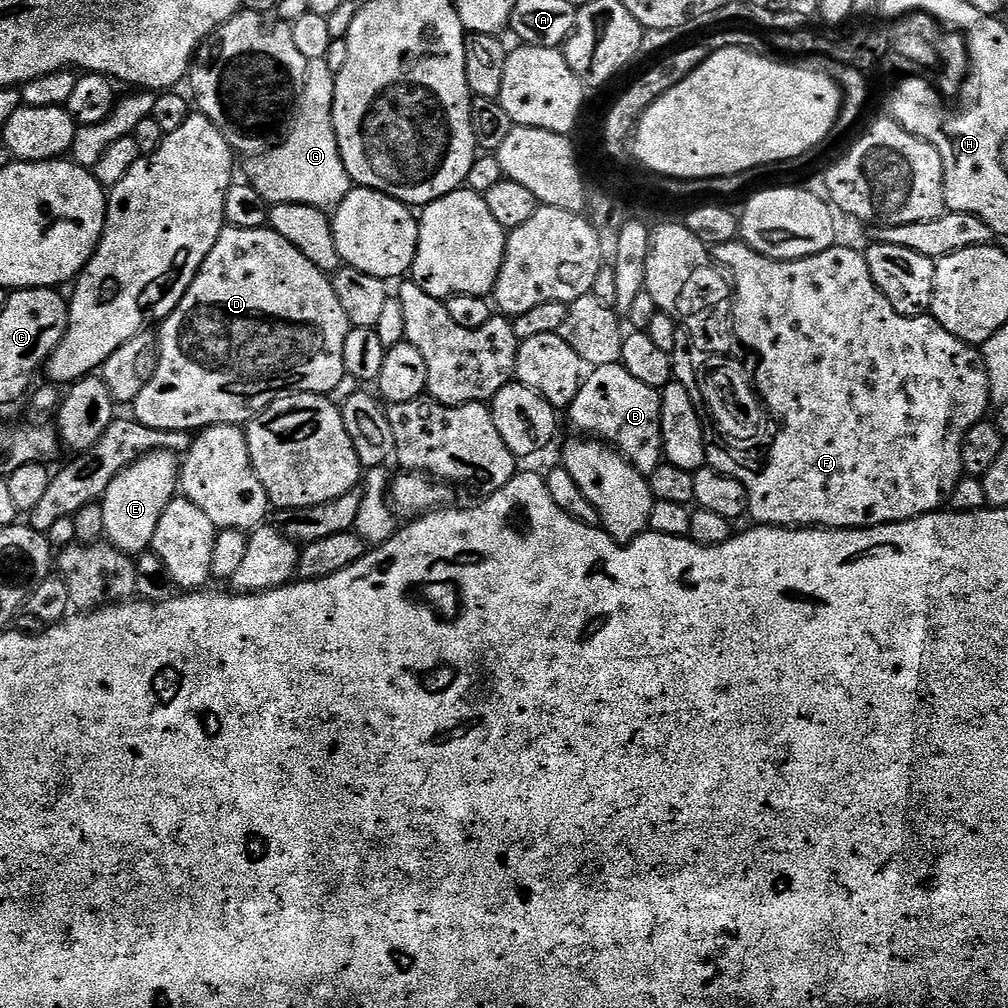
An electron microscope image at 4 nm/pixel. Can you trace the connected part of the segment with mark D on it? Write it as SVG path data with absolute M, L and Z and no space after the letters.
M226 226L220 232L218 242L214 242L214 250L202 262L194 282L190 282L190 290L178 302L175 310L159 325L158 355L156 369L142 394L138 394L134 405L134 419L137 424L146 426L150 430L163 432L187 432L195 434L205 428L213 428L219 424L247 425L248 421L255 420L264 409L269 408L275 400L285 394L314 394L315 396L328 396L346 380L342 349L346 346L346 334L349 330L346 310L342 310L342 302L338 302L338 294L334 294L330 276L314 266L310 259L296 249L281 234L272 227L242 230Z

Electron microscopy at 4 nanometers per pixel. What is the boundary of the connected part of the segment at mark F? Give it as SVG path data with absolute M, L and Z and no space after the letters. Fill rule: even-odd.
M733 242L730 244L718 244L711 249L712 259L716 261L721 269L726 270L730 277L731 283L734 285L734 303L732 305L732 322L731 329L735 339L748 340L748 344L756 344L756 348L760 348L760 353L764 355L764 364L760 367L760 388L764 388L764 396L768 396L768 404L772 404L772 408L776 408L776 413L780 415L780 420L784 420L784 432L780 435L780 441L776 443L776 456L772 456L772 467L768 467L760 476L744 476L744 489L748 495L748 511L749 517L753 516L755 523L760 526L769 528L810 528L819 526L822 528L830 528L839 530L841 528L877 528L879 524L898 524L901 520L912 520L915 516L924 516L928 512L941 511L949 503L952 491L956 483L961 480L964 467L962 466L962 442L964 435L975 426L977 422L985 419L990 412L990 386L986 378L986 366L984 365L983 355L973 345L962 342L958 338L954 338L954 334L950 334L931 315L910 317L898 314L898 310L894 310L894 306L890 306L890 302L886 302L886 298L874 286L874 278L870 278L870 266L866 262L864 252L858 250L855 252L852 248L840 248L841 246L833 246L827 248L822 254L811 256L810 258L802 258L801 260L771 260L762 254L755 252L749 244L743 242Z

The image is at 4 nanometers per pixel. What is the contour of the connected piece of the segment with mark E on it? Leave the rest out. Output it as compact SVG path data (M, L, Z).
M149 452L141 460L136 460L131 467L118 474L114 482L110 482L100 504L107 543L133 558L149 551L154 530L158 530L158 518L162 518L162 510L166 510L166 506L170 506L177 496L178 460L175 455Z

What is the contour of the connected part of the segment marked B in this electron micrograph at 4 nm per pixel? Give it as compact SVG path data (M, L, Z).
M621 363L592 368L581 380L578 394L571 406L567 408L566 416L572 419L573 426L580 431L577 433L587 434L615 448L644 476L649 476L664 460L664 439L660 425L660 392L638 382L638 378L631 376L630 370L626 370Z

